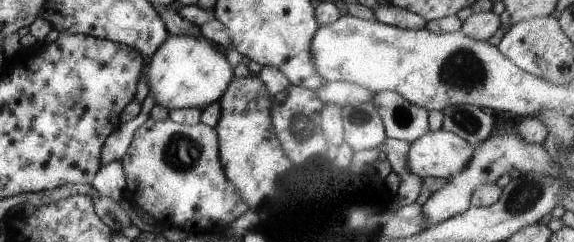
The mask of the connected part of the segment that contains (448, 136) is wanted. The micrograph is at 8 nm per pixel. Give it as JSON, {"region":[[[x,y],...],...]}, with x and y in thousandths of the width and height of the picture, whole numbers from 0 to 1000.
{"region":[[[744,537],[713,595],[706,698],[733,740],[779,744],[808,694],[824,620],[819,591],[786,545]]]}

